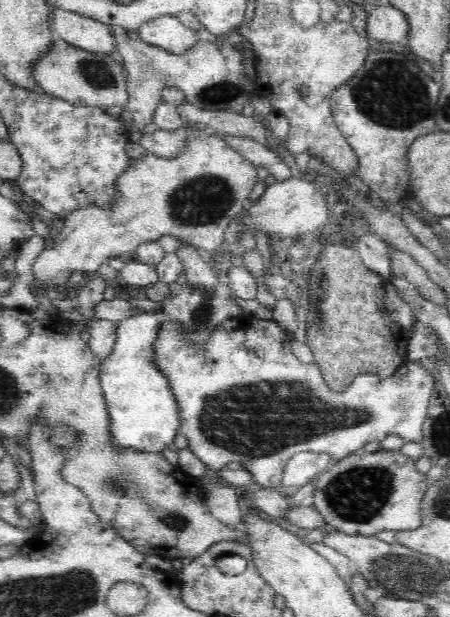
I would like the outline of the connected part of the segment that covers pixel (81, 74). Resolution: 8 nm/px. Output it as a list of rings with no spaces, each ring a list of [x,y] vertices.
[[[55,37],[50,46],[49,52],[33,65],[34,81],[42,91],[72,104],[94,106],[104,110],[129,102],[127,78],[115,55],[87,52],[68,44],[60,37]]]

